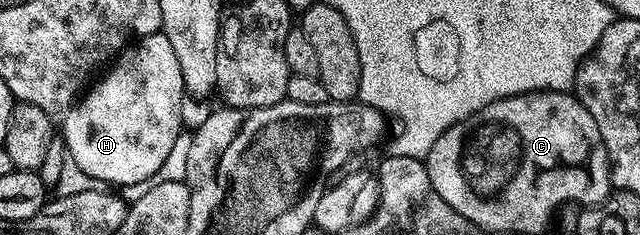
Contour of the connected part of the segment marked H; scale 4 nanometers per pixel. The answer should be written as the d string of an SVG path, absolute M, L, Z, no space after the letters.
M160 31L140 37L116 57L115 63L105 74L106 76L101 81L98 79L63 117L63 135L68 159L77 162L80 170L105 186L143 182L144 179L151 178L159 170L159 166L163 166L163 162L167 162L167 154L171 154L175 138L183 134L181 103L187 100L187 93L179 58L175 58L175 49L171 42L167 42L164 31Z

